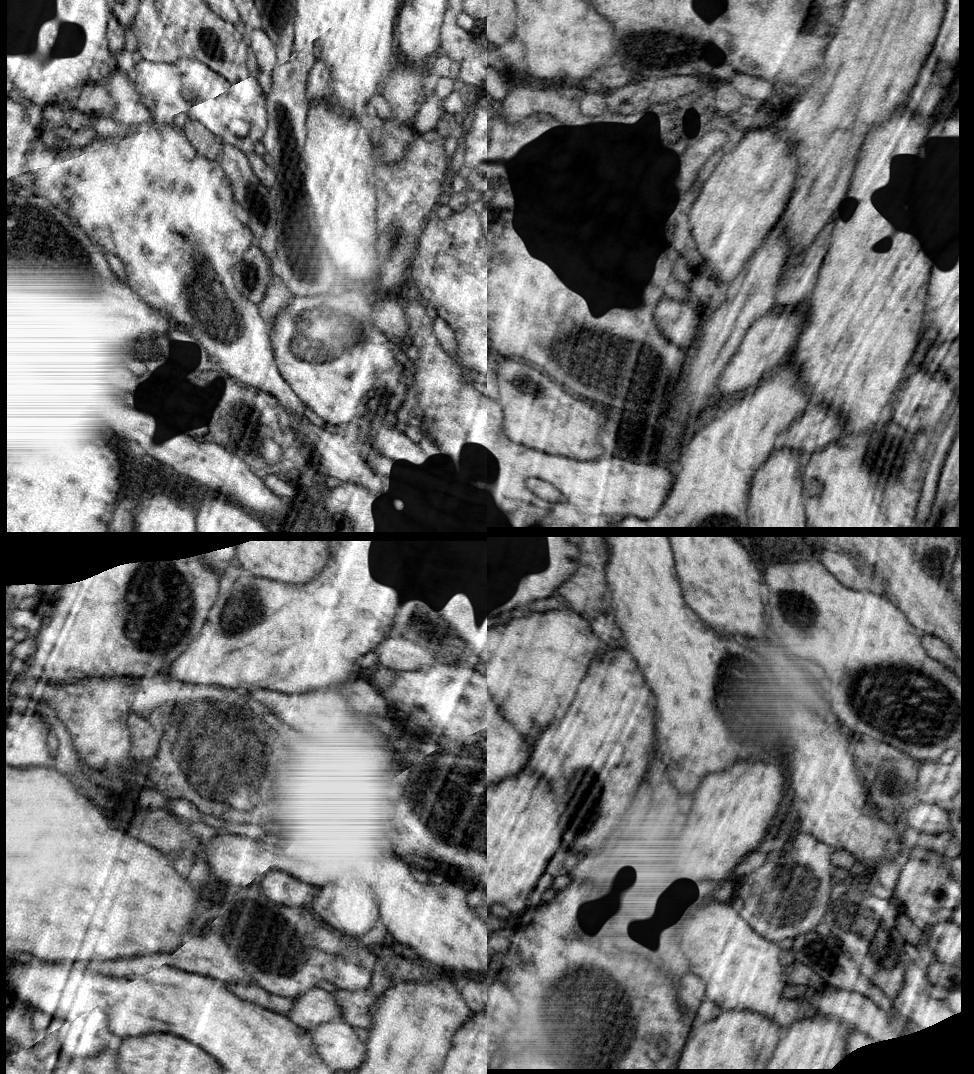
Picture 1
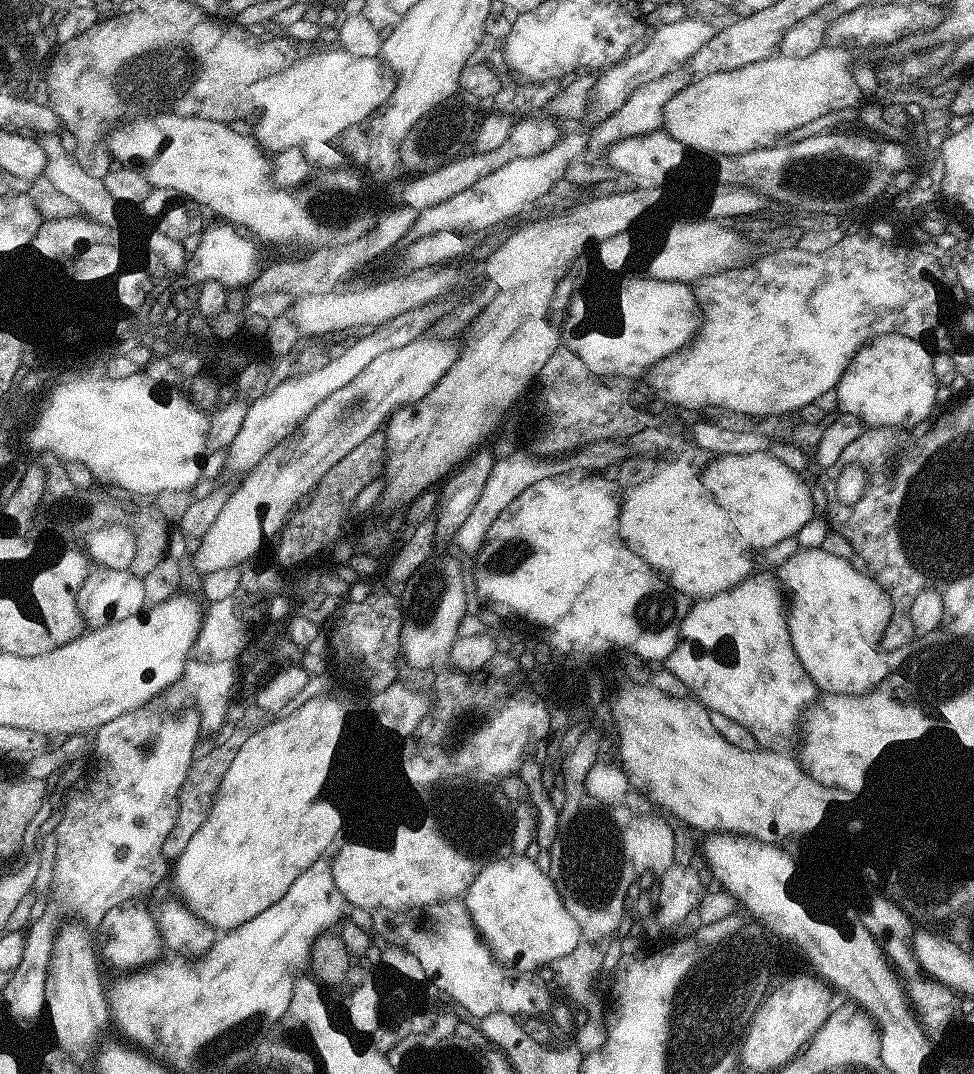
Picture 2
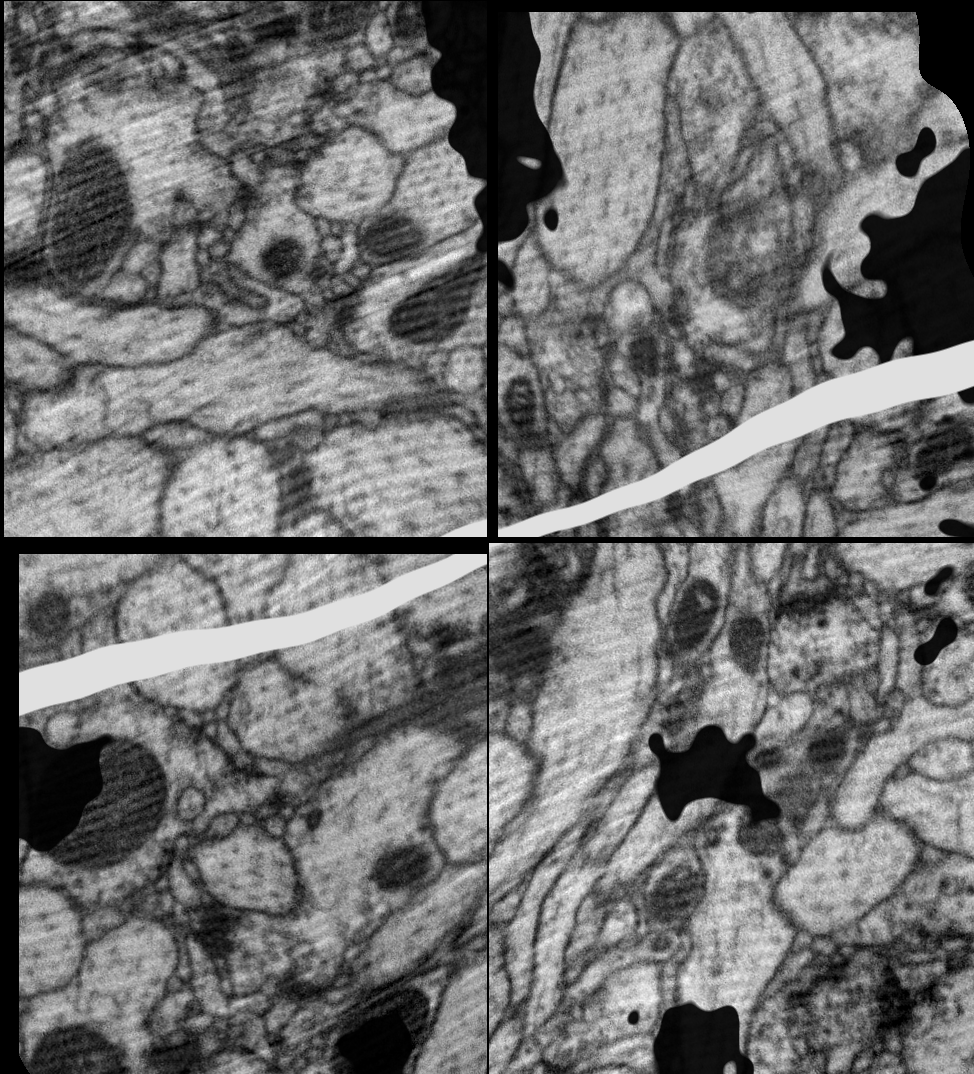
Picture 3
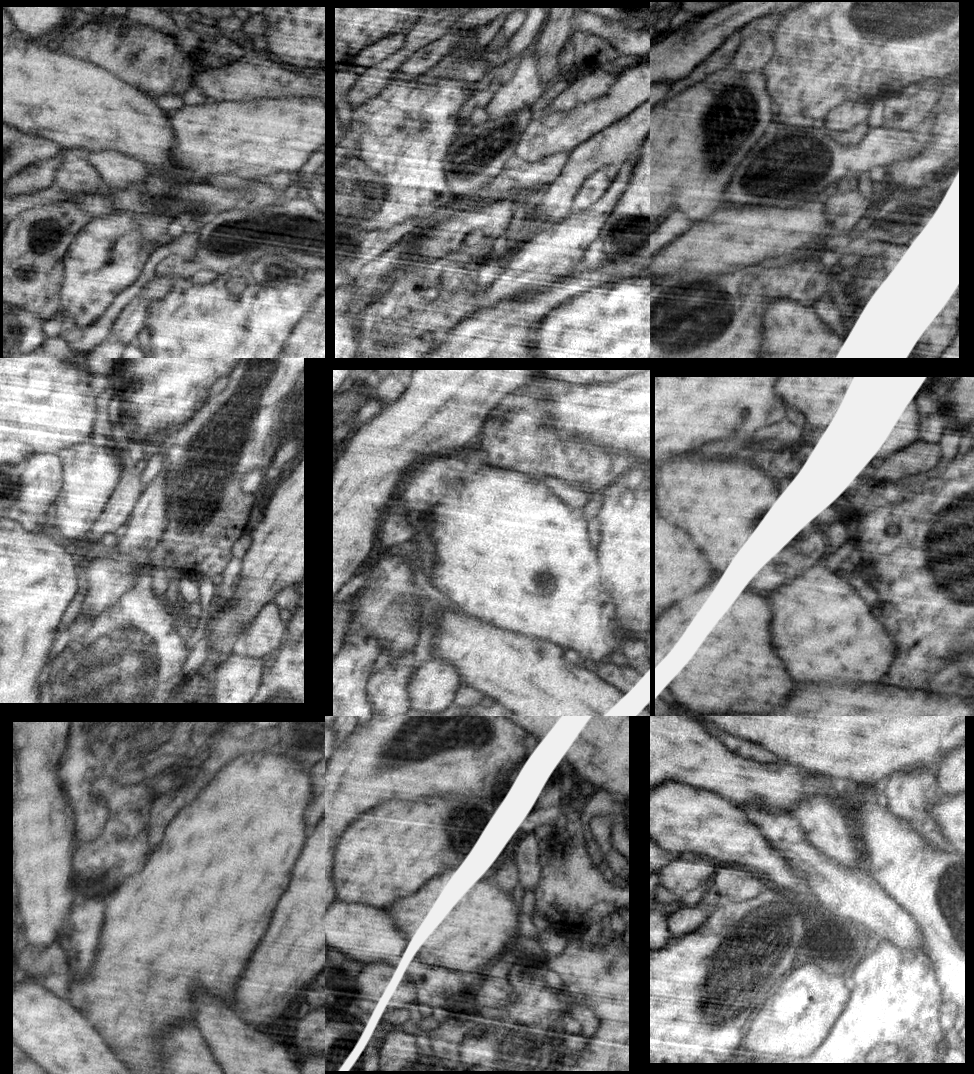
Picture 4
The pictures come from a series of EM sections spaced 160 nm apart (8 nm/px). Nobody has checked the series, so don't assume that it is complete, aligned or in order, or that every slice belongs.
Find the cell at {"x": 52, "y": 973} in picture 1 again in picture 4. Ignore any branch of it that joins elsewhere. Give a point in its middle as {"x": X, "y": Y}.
{"x": 447, "y": 741}

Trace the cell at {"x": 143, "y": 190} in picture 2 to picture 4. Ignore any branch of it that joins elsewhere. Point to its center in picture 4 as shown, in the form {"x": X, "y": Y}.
{"x": 76, "y": 175}

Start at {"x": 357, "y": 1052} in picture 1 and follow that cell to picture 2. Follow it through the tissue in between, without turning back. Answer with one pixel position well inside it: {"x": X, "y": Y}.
{"x": 468, "y": 653}

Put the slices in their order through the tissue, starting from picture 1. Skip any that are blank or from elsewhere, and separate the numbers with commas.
1, 4, 3, 2

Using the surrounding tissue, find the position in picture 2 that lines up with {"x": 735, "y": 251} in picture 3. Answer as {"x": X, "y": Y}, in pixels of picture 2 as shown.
{"x": 170, "y": 712}

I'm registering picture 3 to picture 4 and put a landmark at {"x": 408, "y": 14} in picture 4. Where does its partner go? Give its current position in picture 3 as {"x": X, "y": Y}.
{"x": 790, "y": 1025}

